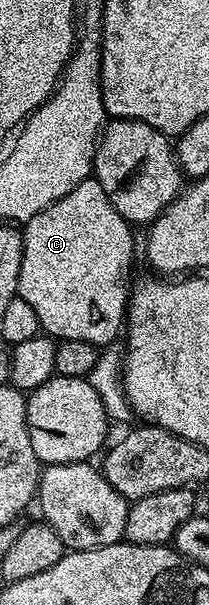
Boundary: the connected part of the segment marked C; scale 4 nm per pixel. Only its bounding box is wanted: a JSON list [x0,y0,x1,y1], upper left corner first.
[17,177,135,349]

